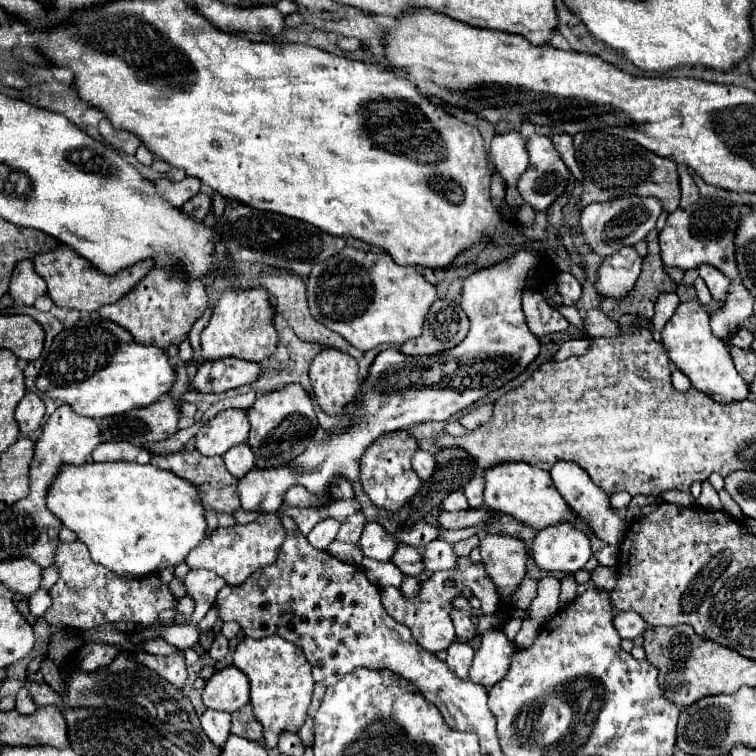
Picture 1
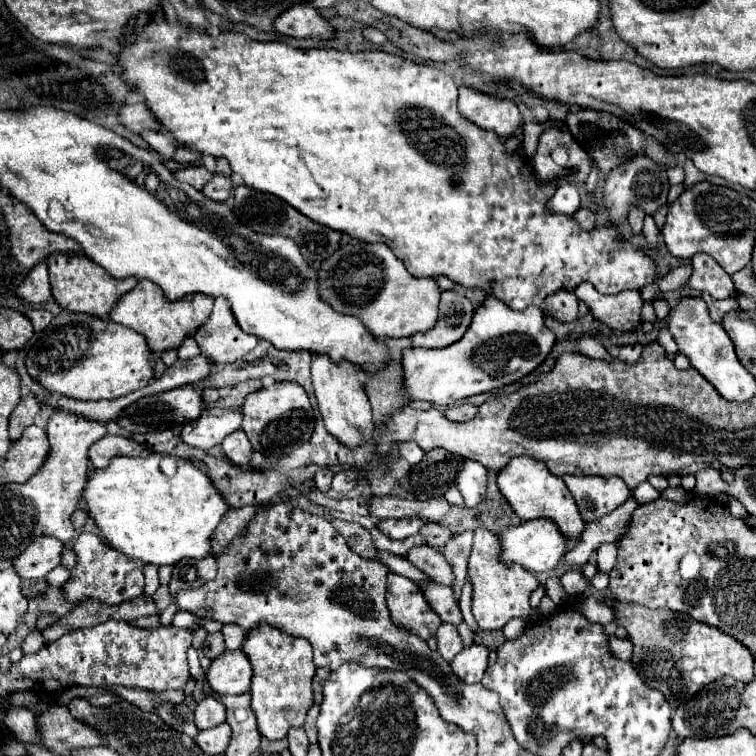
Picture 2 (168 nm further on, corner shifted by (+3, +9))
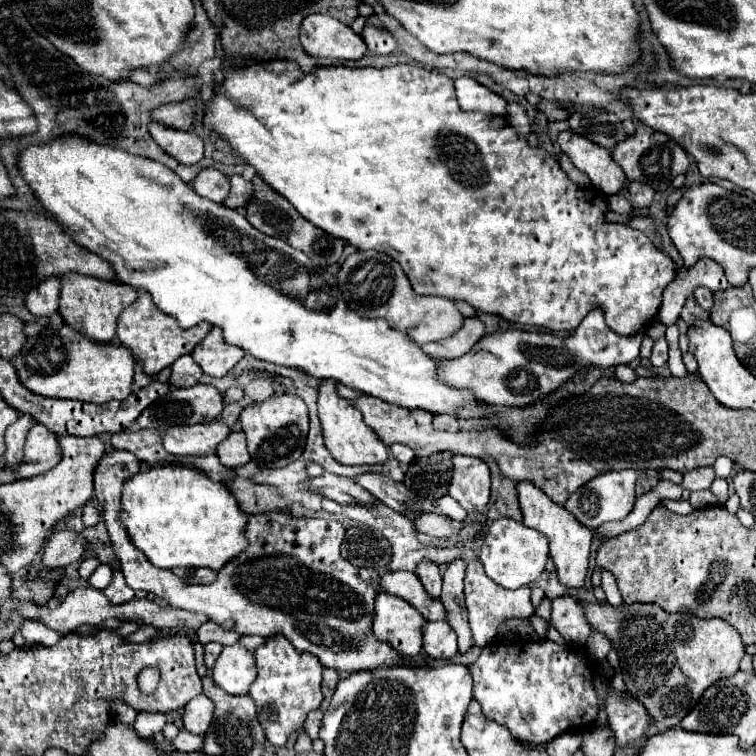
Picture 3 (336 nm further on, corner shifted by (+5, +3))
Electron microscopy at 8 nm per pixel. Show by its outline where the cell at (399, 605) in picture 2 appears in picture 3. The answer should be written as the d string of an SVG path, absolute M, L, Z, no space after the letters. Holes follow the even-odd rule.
M378 594L374 602L374 638L392 644L402 656L416 656L420 652L424 622L422 614L406 604L406 600Z

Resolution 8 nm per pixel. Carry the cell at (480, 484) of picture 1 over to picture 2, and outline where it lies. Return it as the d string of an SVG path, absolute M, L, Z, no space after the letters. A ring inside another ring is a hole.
M466 460L464 468L458 476L456 486L460 488L462 496L464 496L464 506L466 508L474 508L486 494L486 474L488 470L474 460Z

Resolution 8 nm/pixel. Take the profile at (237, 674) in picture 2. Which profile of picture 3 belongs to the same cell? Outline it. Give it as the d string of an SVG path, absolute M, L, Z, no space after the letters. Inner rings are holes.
M240 642L226 646L216 660L212 678L228 694L248 694L248 688L256 678L254 654Z

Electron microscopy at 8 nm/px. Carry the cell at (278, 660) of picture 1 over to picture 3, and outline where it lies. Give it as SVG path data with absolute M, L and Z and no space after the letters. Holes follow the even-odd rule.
M272 636L262 644L256 652L256 666L258 676L250 686L250 696L256 702L258 720L266 732L266 738L274 746L284 746L288 736L298 730L308 712L316 710L324 696L322 696L322 664L312 654L302 654L292 648L292 644L284 636Z

